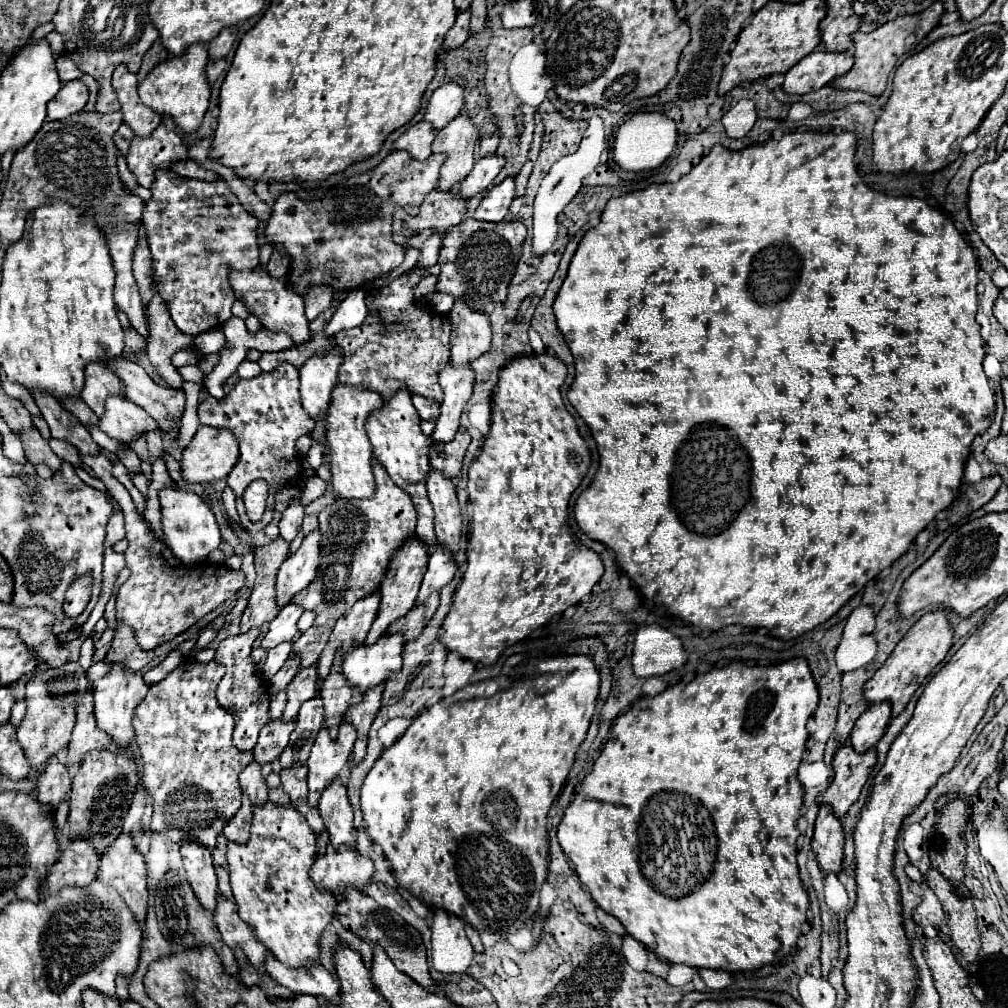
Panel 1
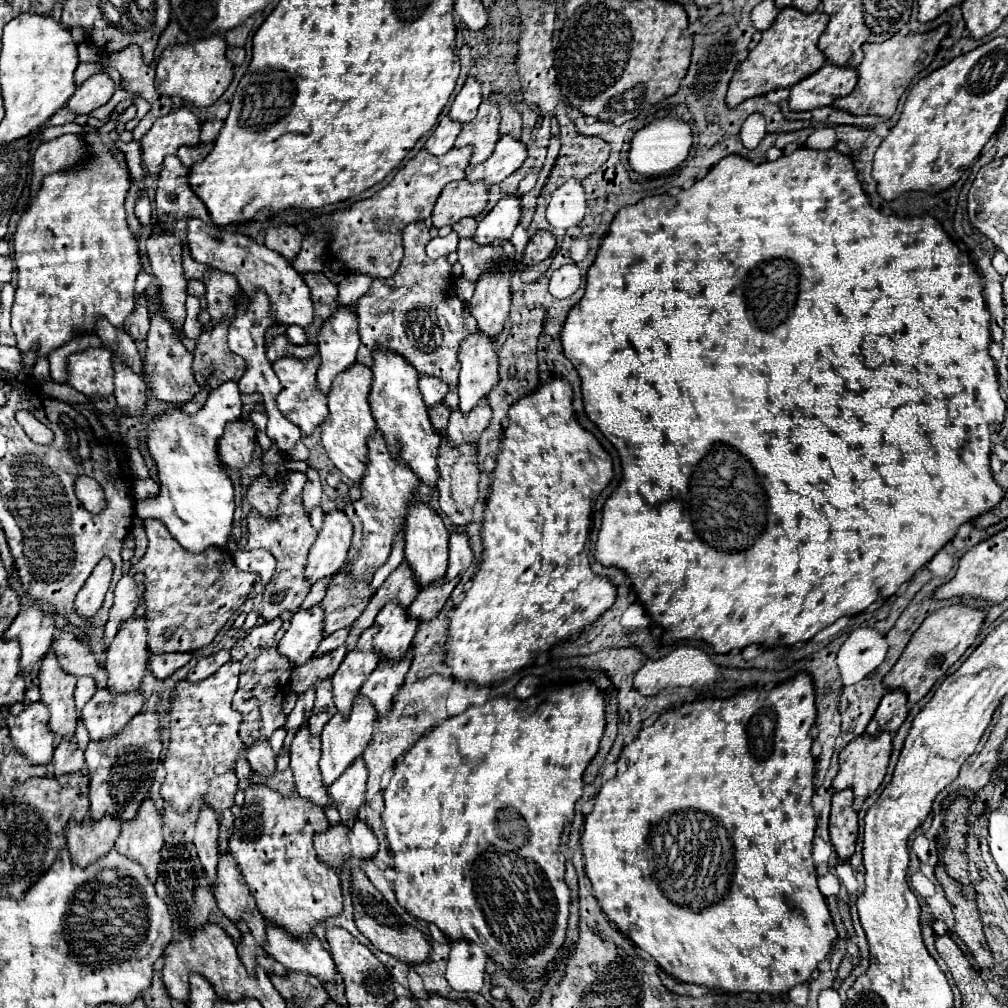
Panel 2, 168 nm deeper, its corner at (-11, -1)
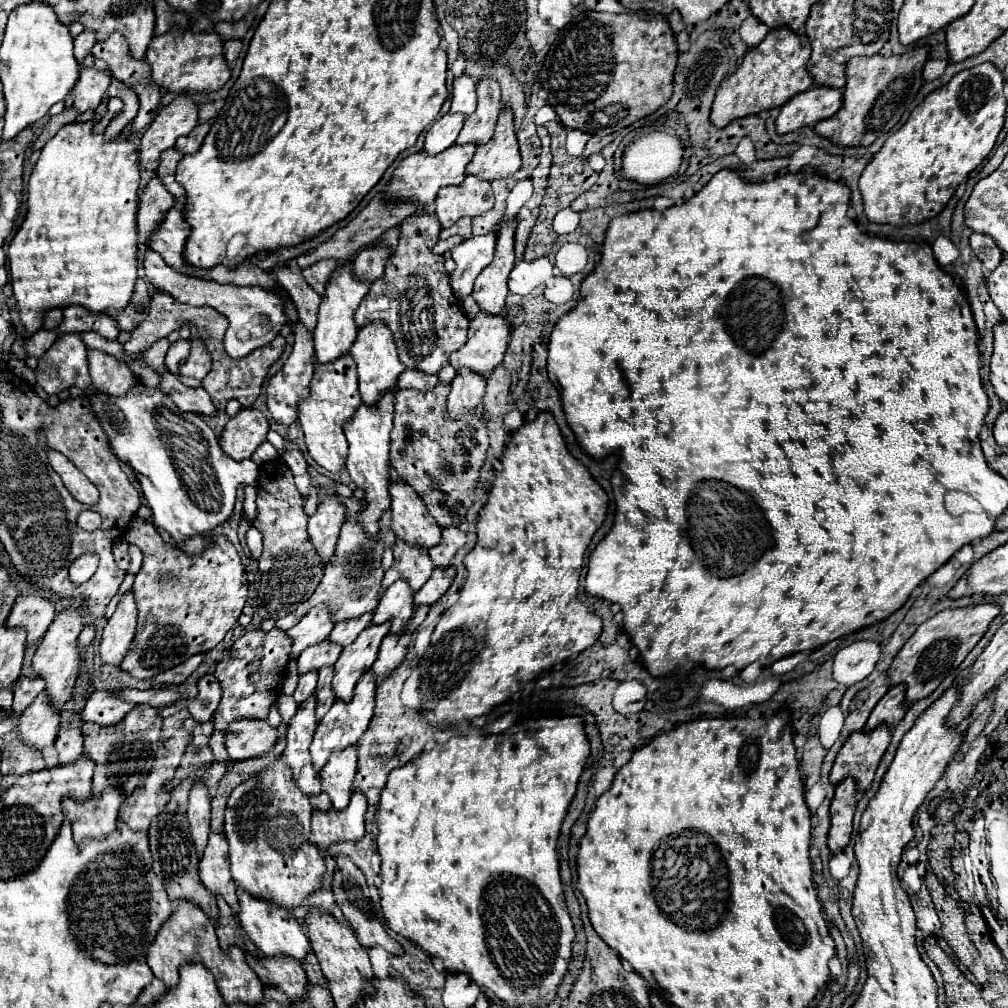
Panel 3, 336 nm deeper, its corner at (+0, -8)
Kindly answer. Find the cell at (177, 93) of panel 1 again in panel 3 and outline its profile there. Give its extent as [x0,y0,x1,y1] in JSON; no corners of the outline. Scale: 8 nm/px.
[145,29,231,95]

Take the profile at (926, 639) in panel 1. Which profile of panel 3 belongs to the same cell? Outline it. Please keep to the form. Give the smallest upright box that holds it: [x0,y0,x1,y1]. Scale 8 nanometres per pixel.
[889,603,999,703]

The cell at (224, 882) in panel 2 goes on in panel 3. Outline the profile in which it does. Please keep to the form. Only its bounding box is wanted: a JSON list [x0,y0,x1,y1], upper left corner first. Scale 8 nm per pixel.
[199,833,239,915]

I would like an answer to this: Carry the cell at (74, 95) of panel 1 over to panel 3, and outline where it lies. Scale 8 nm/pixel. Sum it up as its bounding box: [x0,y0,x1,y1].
[71,67,111,113]

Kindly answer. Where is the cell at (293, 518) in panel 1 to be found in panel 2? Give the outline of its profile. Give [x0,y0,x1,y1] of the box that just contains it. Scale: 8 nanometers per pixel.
[302,464,322,510]

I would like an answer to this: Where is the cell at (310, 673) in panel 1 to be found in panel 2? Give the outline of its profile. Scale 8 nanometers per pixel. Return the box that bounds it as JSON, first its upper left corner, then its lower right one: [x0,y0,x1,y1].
[290,646,346,694]

